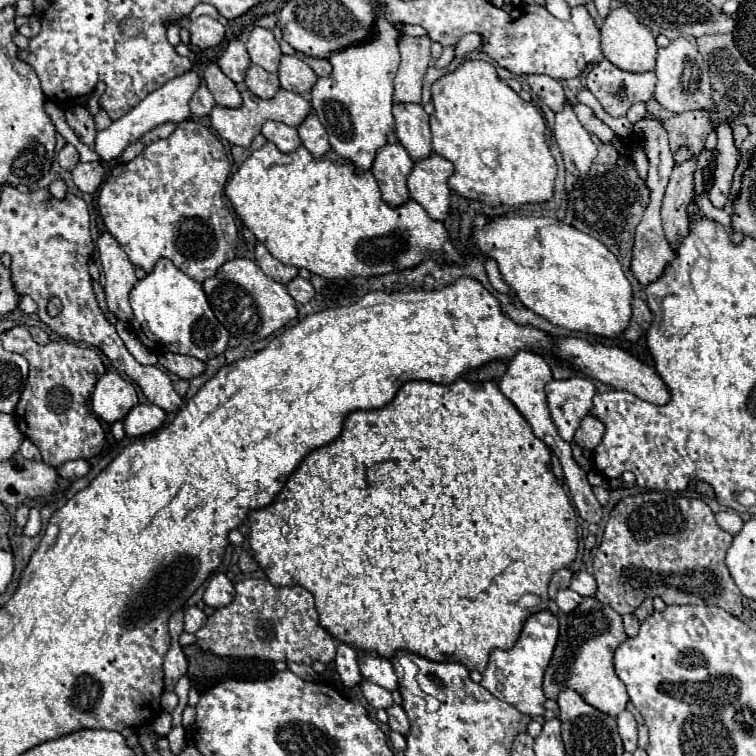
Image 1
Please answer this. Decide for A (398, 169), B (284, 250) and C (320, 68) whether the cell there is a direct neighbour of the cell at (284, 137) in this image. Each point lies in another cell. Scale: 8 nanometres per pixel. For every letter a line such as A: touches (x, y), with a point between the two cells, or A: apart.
A: apart
B: touches (280, 150)
C: apart

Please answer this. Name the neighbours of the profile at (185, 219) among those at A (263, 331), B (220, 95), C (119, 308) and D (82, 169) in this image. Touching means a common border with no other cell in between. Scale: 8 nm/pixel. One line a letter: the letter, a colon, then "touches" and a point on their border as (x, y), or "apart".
A: touches (218, 269)
B: apart
C: touches (120, 247)
D: touches (101, 184)

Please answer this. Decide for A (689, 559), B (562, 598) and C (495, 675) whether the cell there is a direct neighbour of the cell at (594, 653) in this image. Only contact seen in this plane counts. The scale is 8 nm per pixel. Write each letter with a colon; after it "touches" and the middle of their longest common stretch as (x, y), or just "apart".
A: touches (608, 605)
B: touches (574, 608)
C: touches (550, 659)

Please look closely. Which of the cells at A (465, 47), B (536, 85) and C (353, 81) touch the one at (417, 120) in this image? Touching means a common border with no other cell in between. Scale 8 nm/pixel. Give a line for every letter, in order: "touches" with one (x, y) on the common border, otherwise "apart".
A: apart
B: apart
C: touches (393, 117)

